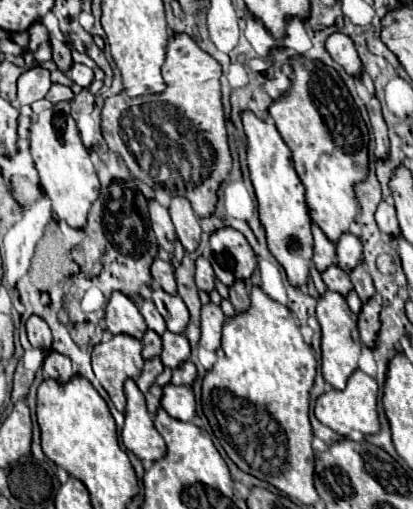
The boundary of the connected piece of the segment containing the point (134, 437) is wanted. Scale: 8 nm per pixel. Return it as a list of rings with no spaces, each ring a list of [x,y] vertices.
[[[126,380],[124,384],[128,406],[126,406],[126,424],[122,428],[124,446],[146,462],[156,462],[166,456],[164,438],[154,428],[154,422],[146,410],[144,394],[138,390],[134,380]]]

